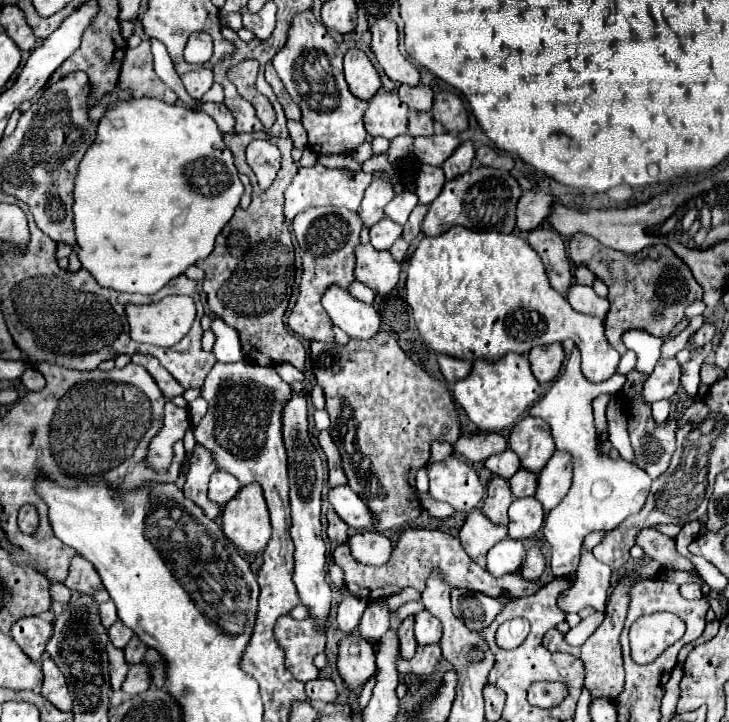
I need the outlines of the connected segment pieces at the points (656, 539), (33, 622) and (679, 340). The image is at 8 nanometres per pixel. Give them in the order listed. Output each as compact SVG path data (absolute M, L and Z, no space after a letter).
M645 528L643 532L639 532L637 544L645 550L649 558L657 560L667 570L693 570L693 564L677 552L675 540L655 528Z
M27 616L13 624L11 636L19 644L19 648L37 662L51 636L51 624L41 616Z
M689 326L687 330L683 330L679 336L673 336L669 340L665 340L663 348L661 348L661 358L675 358L677 352L681 352L689 340L689 336L697 330L697 326Z

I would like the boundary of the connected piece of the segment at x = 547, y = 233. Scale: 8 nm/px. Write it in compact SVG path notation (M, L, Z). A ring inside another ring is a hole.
M535 228L529 232L527 240L531 248L543 258L551 286L561 296L567 296L569 284L573 284L573 274L571 274L571 266L567 260L565 242L561 240L559 232L551 228Z

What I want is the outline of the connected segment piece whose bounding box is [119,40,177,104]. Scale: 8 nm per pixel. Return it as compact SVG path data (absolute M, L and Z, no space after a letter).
M143 40L137 48L129 48L123 58L119 86L131 92L131 98L157 98L167 104L177 102L177 94L161 82L153 70L151 44Z

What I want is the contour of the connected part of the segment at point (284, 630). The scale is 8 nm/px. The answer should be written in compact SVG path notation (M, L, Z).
M279 618L275 624L275 638L285 648L287 670L297 680L309 682L319 676L313 658L325 650L325 632L317 628L313 618L307 620Z

